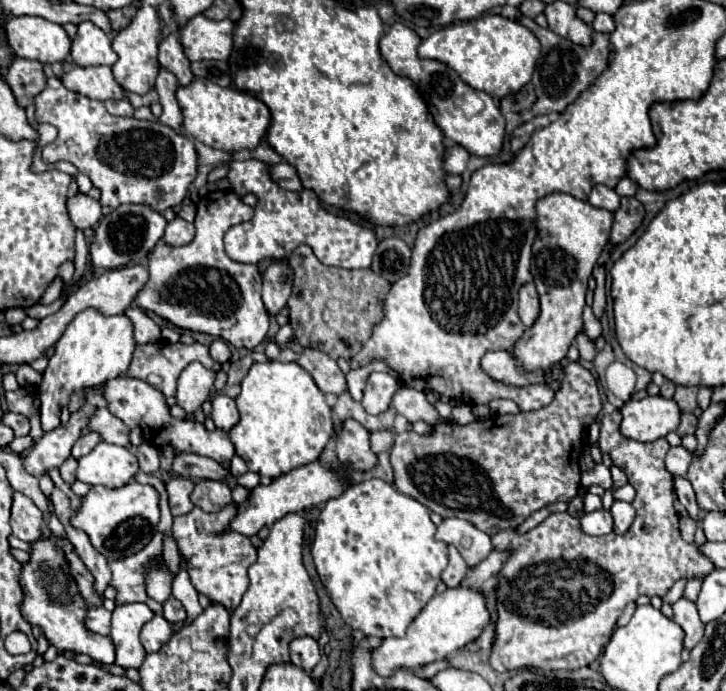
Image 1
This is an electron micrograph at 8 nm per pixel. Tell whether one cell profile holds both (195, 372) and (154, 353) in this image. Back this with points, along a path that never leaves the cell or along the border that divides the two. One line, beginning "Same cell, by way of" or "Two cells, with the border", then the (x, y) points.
Two cells, with the border (175, 397), (179, 376), (187, 367), (187, 364), (196, 361), (201, 362), (205, 368), (214, 370), (217, 374)

